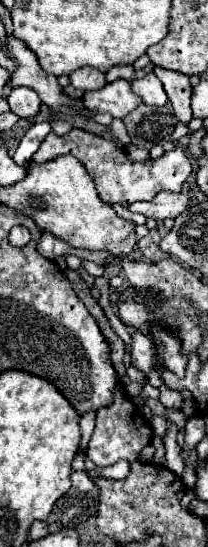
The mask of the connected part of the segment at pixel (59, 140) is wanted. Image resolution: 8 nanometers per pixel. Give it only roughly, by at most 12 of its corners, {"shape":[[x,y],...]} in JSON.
{"shape":[[82,129],[50,133],[32,161],[74,155],[100,199],[128,207],[180,191],[192,171],[182,147],[134,163]]}

